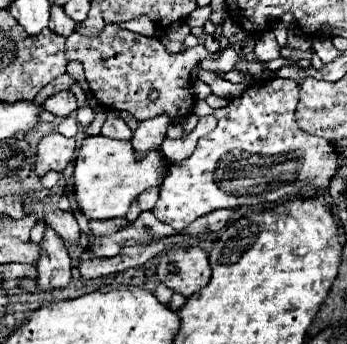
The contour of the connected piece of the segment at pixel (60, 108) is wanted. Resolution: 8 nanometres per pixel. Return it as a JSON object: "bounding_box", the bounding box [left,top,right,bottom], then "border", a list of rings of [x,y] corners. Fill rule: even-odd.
{"bounding_box":[43,91,77,117],"border":[[[59,91],[57,95],[49,97],[43,105],[45,111],[51,111],[53,115],[59,115],[59,117],[67,117],[71,115],[75,109],[77,109],[77,99],[71,91]]]}

